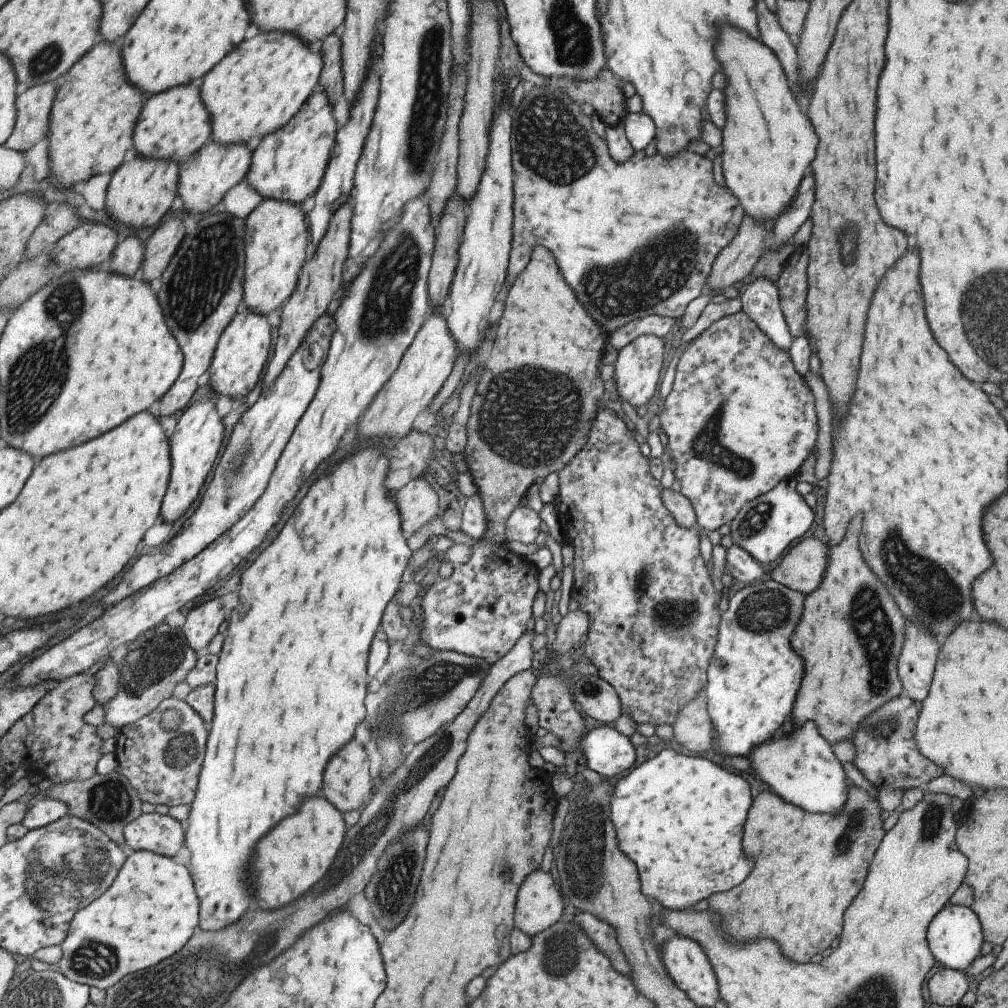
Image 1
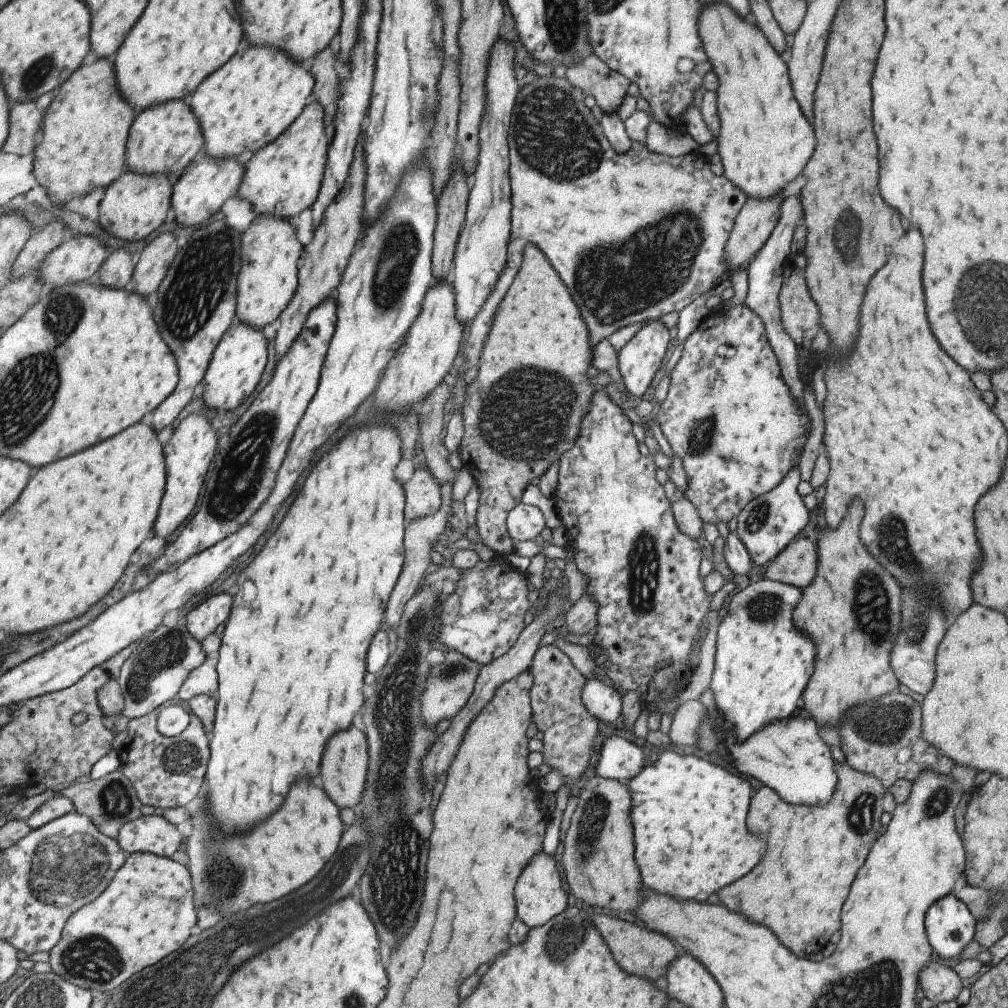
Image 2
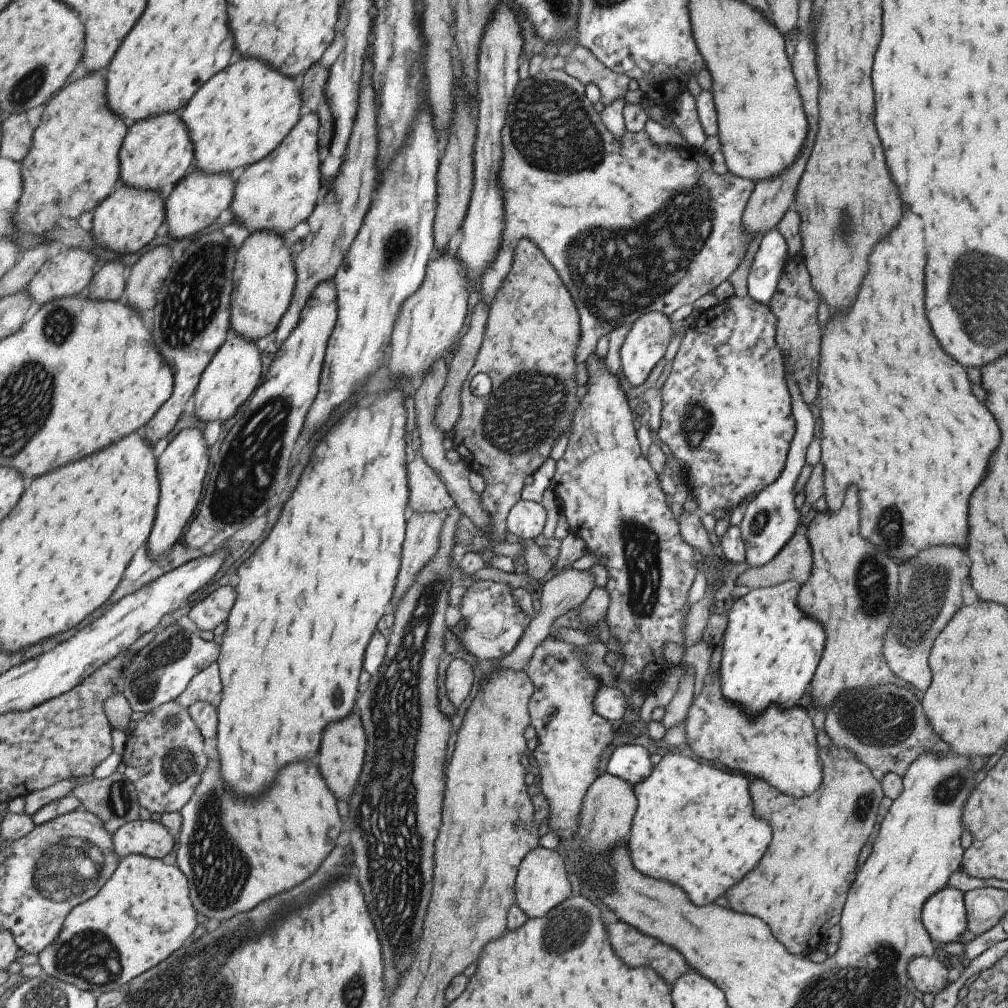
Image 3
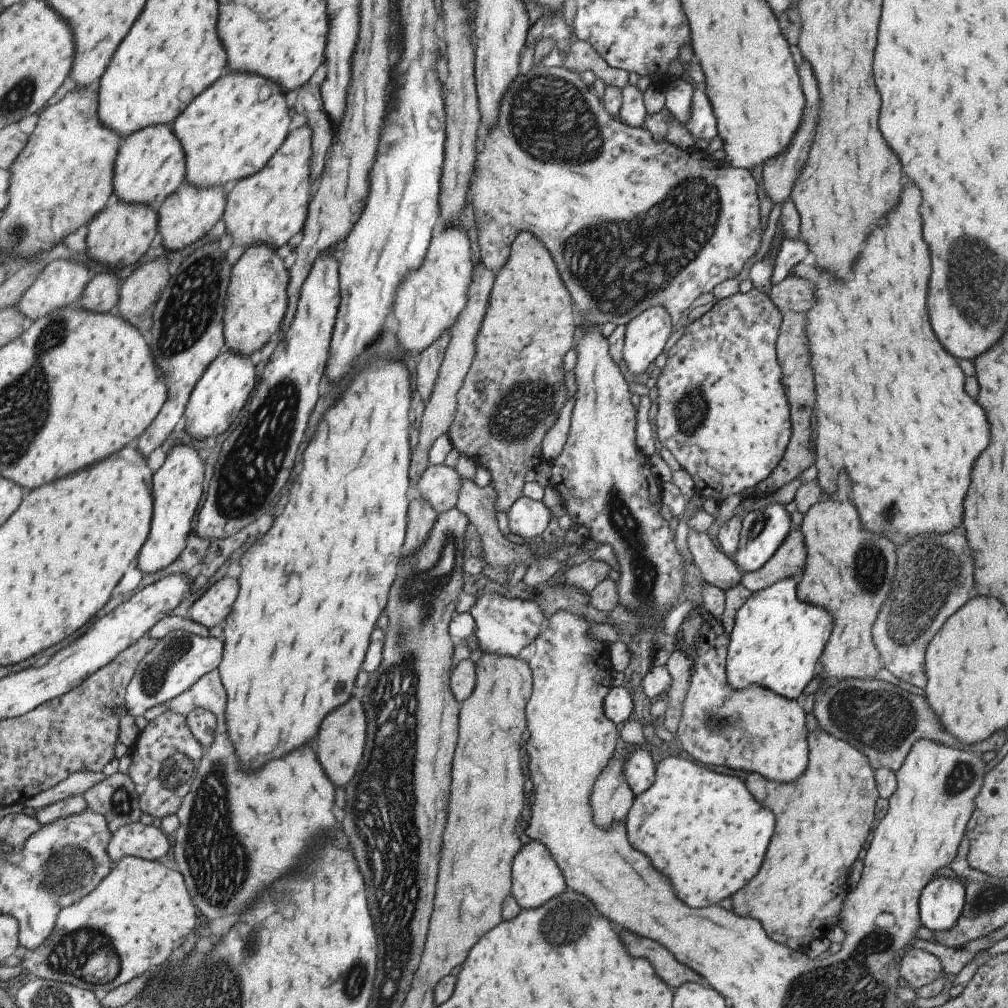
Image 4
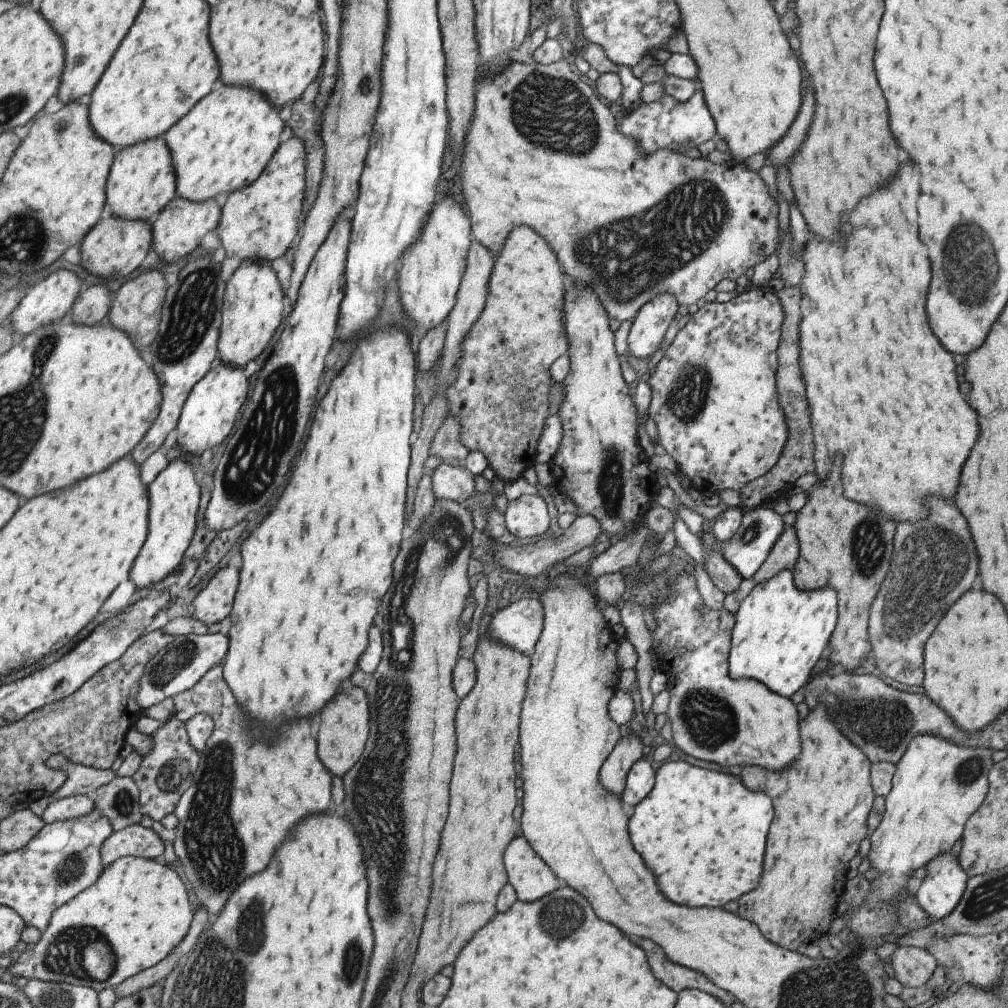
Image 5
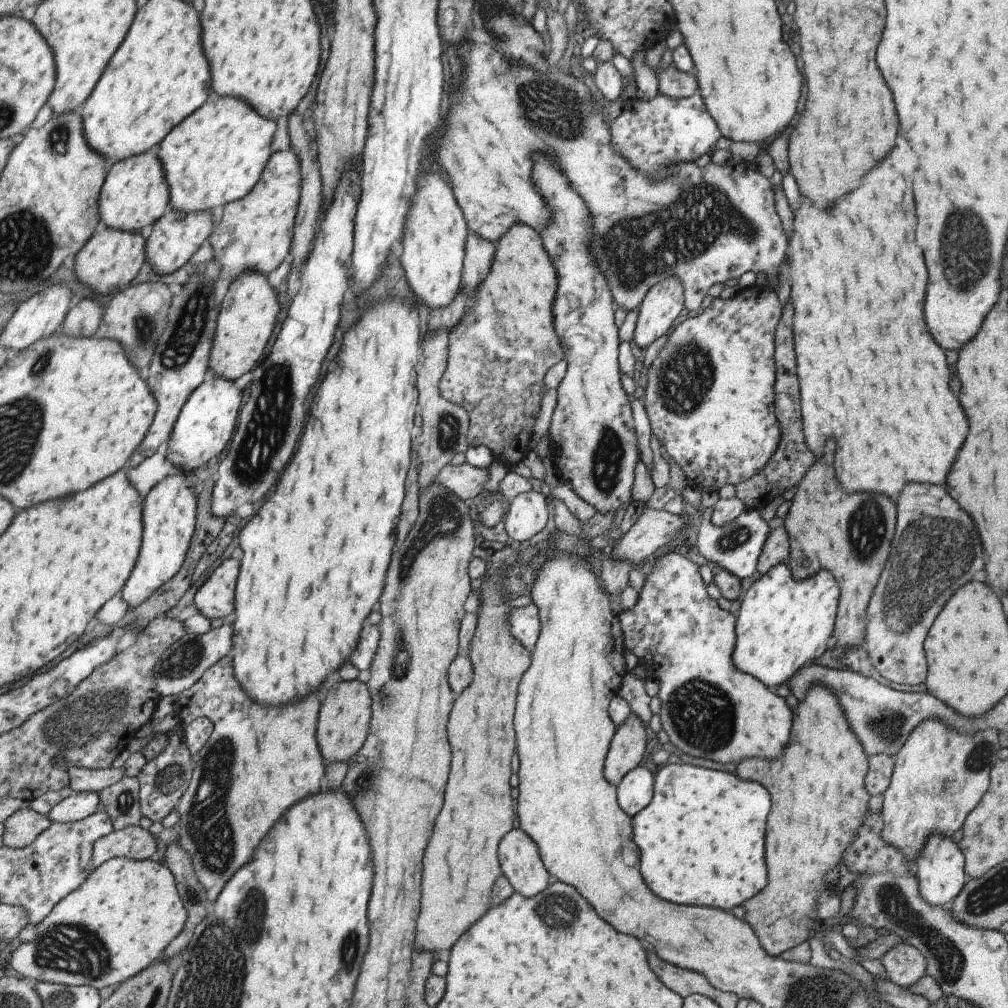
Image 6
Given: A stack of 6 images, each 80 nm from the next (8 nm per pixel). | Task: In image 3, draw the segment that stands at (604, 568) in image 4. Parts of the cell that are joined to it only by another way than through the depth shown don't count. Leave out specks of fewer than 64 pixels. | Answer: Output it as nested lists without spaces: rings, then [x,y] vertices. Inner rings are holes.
[[[572,567],[564,568],[561,572],[546,580],[541,588],[539,613],[533,615],[531,622],[525,629],[525,633],[521,635],[520,641],[513,647],[513,650],[502,659],[494,662],[490,669],[510,668],[514,671],[524,670],[535,646],[551,632],[553,620],[580,605],[588,597],[593,587],[593,574],[585,569],[577,570]]]

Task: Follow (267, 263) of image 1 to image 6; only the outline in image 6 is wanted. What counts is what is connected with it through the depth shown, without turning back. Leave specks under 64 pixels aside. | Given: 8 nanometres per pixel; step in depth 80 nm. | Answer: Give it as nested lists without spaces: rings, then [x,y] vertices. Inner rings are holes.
[[[247,271],[238,277],[229,286],[226,296],[221,304],[218,316],[218,330],[214,336],[214,346],[210,354],[210,371],[214,376],[230,381],[236,381],[251,373],[263,360],[265,360],[265,350],[269,346],[269,340],[275,332],[279,314],[281,314],[281,297],[275,294],[275,286],[272,286],[265,275],[258,272]]]

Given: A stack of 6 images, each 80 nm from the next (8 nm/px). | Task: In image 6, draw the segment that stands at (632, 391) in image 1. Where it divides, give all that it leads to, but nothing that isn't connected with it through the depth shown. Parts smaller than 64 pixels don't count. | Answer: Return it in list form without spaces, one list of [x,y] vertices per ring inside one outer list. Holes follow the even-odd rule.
[[[676,276],[653,284],[637,307],[633,342],[639,348],[649,346],[655,338],[666,334],[683,307],[682,284]]]

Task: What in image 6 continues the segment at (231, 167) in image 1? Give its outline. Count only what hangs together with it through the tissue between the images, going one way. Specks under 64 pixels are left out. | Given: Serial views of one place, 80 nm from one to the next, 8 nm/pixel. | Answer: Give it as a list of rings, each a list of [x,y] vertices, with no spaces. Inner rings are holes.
[[[172,208],[169,213],[159,220],[158,224],[155,224],[155,228],[148,231],[146,260],[152,265],[152,270],[159,276],[173,274],[193,258],[193,254],[201,248],[201,244],[212,235],[211,232],[213,232],[211,211],[185,215]]]

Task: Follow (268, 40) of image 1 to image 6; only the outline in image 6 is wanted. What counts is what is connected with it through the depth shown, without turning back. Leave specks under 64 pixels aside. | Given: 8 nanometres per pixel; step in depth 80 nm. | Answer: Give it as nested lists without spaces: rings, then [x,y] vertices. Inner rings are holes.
[[[211,91],[207,102],[189,119],[175,127],[159,145],[158,157],[166,172],[172,208],[189,215],[215,210],[219,206],[227,208],[229,204],[245,199],[262,179],[266,164],[274,154],[271,140],[275,130],[276,121],[264,119],[245,101],[235,97],[220,97],[215,91]]]

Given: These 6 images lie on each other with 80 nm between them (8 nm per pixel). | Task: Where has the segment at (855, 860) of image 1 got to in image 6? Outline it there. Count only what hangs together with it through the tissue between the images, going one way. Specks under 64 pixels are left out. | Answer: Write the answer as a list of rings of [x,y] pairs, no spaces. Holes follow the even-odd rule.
[[[813,684],[811,688],[807,688],[805,698],[797,704],[797,708],[793,710],[793,722],[791,722],[791,736],[787,740],[787,746],[783,748],[781,756],[777,756],[775,760],[763,760],[763,758],[747,758],[741,760],[737,764],[737,776],[745,778],[745,780],[755,780],[759,782],[771,796],[771,810],[767,814],[767,826],[765,826],[765,860],[767,860],[767,872],[769,872],[769,882],[767,886],[757,892],[753,898],[749,898],[743,908],[745,908],[745,922],[753,928],[755,936],[757,937],[758,945],[771,957],[779,957],[779,954],[796,944],[799,944],[807,938],[807,932],[815,922],[820,921],[815,915],[814,898],[820,890],[827,890],[827,892],[835,891],[830,887],[823,887],[823,874],[833,868],[839,862],[839,854],[846,849],[846,846],[851,842],[851,839],[856,833],[857,827],[861,824],[862,816],[867,810],[867,800],[869,795],[864,787],[865,773],[867,772],[868,760],[867,755],[864,753],[859,739],[852,731],[850,724],[846,721],[846,716],[843,714],[841,705],[838,703],[836,694],[825,685]]]

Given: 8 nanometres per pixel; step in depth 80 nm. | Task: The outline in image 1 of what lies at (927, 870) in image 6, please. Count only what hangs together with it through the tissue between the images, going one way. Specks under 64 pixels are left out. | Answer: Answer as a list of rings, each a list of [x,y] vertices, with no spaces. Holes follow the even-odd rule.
[[[945,903],[927,925],[926,941],[934,959],[941,962],[943,967],[965,974],[969,963],[979,957],[979,946],[983,942],[977,915],[969,907]]]

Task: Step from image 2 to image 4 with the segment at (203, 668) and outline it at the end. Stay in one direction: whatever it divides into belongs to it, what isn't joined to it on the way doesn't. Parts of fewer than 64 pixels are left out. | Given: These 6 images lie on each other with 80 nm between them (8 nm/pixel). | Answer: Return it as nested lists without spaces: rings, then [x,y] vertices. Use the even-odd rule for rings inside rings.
[[[219,670],[205,674],[197,684],[176,696],[169,704],[173,712],[186,717],[201,707],[211,710],[219,720],[215,742],[205,752],[194,786],[176,813],[179,826],[174,832],[175,860],[179,870],[186,877],[186,885],[198,906],[199,915],[205,921],[239,914],[267,886],[271,886],[281,876],[289,874],[307,856],[309,848],[317,838],[321,838],[337,826],[337,818],[333,814],[337,788],[331,779],[327,778],[326,770],[323,770],[317,754],[309,744],[279,760],[267,762],[259,770],[243,770],[243,764],[239,762],[239,756],[235,752],[235,744],[227,732],[227,690],[221,682]]]

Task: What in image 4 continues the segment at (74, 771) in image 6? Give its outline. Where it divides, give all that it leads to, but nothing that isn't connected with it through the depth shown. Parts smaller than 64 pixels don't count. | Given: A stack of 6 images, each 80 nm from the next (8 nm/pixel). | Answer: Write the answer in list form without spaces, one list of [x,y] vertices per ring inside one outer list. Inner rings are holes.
[[[79,771],[74,772],[69,778],[60,782],[57,786],[34,796],[33,799],[25,802],[25,806],[35,808],[37,811],[46,806],[55,804],[56,802],[84,795],[94,786],[101,784],[108,776],[105,776],[102,771]]]

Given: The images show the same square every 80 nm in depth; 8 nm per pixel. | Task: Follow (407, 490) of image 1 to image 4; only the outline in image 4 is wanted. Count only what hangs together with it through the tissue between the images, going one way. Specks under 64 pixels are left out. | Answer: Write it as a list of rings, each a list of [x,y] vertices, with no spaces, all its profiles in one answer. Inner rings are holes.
[[[431,465],[422,474],[415,495],[425,497],[437,512],[456,506],[461,479],[454,468]]]

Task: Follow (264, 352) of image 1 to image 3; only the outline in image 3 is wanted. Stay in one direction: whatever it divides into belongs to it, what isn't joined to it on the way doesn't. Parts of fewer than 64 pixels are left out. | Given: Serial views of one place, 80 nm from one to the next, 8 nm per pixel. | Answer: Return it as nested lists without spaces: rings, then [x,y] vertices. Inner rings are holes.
[[[233,329],[229,331],[230,335],[226,343],[211,360],[194,394],[193,414],[206,424],[217,421],[220,424],[229,422],[239,412],[239,408],[251,398],[251,394],[257,390],[263,378],[263,362],[261,362],[261,352],[257,348],[256,341],[239,336]]]

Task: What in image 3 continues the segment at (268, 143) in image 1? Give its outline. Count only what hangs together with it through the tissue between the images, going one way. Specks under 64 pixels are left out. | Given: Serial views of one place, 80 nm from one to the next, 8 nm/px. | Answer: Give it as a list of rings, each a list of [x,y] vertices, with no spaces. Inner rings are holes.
[[[310,112],[266,159],[247,167],[245,174],[238,178],[230,209],[237,221],[244,221],[250,236],[261,231],[285,236],[313,214],[324,190],[319,178],[322,172],[320,132],[318,114]]]

